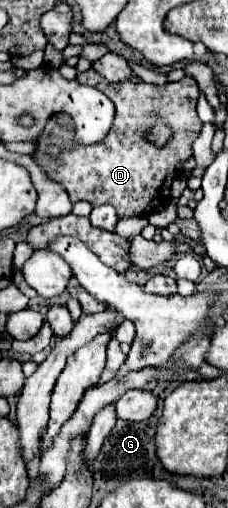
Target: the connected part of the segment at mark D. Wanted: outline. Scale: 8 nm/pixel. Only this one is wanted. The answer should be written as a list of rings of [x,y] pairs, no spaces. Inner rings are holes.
[[[93,68],[79,73],[76,80],[101,90],[114,103],[115,122],[111,126],[111,134],[107,134],[107,138],[95,146],[71,146],[71,116],[65,112],[53,114],[47,120],[43,134],[35,140],[35,162],[53,182],[61,184],[67,190],[71,202],[87,200],[91,206],[111,204],[121,218],[141,216],[147,214],[147,210],[165,204],[169,200],[171,182],[177,176],[177,164],[191,156],[191,142],[199,136],[203,124],[195,112],[199,96],[197,82],[191,76],[185,76],[183,80],[167,86],[155,86],[147,82],[107,82]],[[149,114],[163,114],[163,118],[167,118],[167,124],[173,128],[171,144],[157,148],[141,136],[143,128],[149,126]],[[49,144],[59,144],[61,148],[65,148],[63,156],[49,158],[45,154],[45,148]]]

